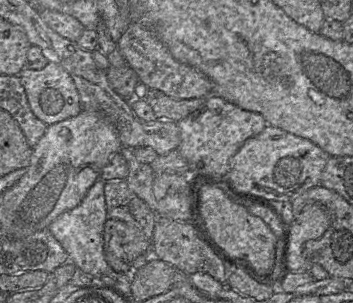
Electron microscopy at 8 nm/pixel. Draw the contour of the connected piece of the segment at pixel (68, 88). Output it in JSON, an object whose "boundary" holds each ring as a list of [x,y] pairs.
{"boundary":[[[49,62],[41,70],[23,69],[19,77],[32,112],[47,126],[75,117],[82,111],[75,83],[60,65]]]}

